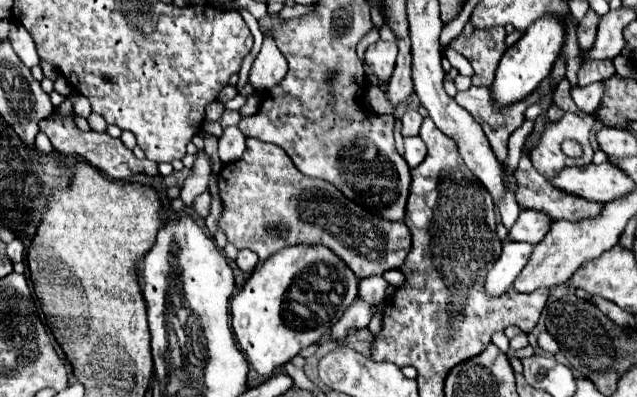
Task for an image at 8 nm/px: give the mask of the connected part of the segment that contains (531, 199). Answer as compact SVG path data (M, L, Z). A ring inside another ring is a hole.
M525 144L525 150L523 150L521 160L519 160L519 166L515 170L515 176L517 176L517 182L519 182L517 202L521 204L521 208L535 208L535 210L541 210L541 212L549 214L553 220L571 220L571 222L585 220L585 218L595 218L603 210L601 202L593 202L593 200L587 200L587 198L581 198L581 196L575 196L575 194L563 192L557 186L553 186L547 178L543 178L533 168L533 164L529 160L529 146L531 144Z

